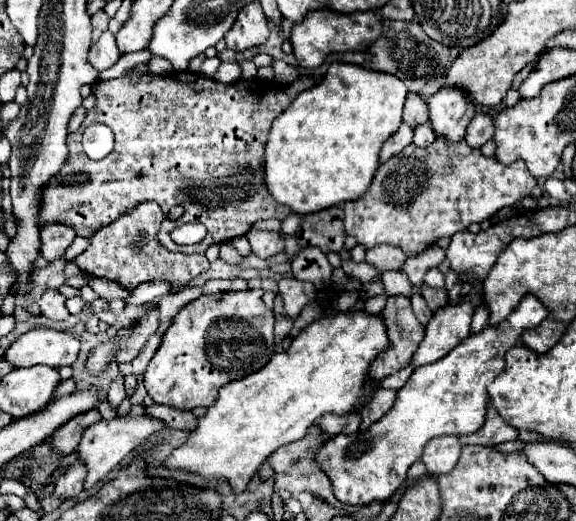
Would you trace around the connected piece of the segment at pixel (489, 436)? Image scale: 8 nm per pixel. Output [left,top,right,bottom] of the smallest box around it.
[459,406,517,446]

